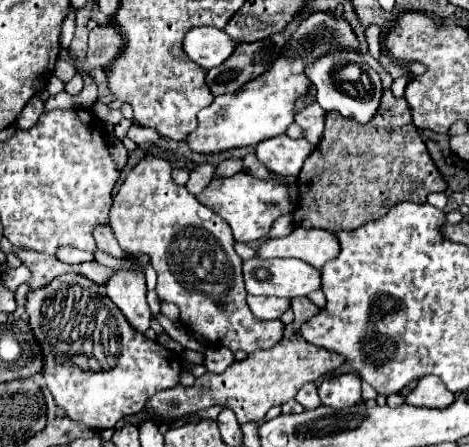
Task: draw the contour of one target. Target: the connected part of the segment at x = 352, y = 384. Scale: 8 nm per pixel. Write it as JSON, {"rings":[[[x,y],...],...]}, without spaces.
{"rings":[[[341,374],[325,378],[319,386],[321,404],[331,408],[349,408],[361,402],[361,378],[357,374]]]}

